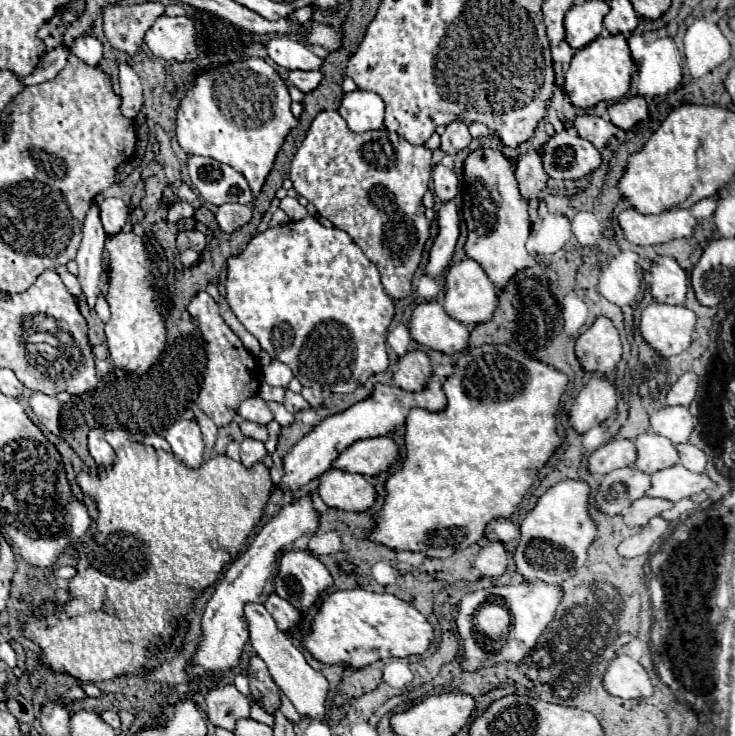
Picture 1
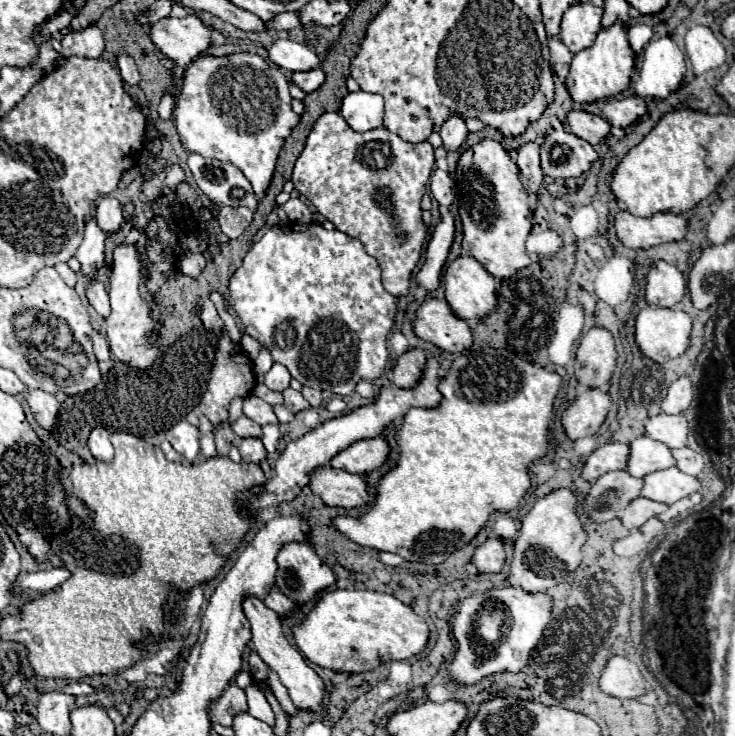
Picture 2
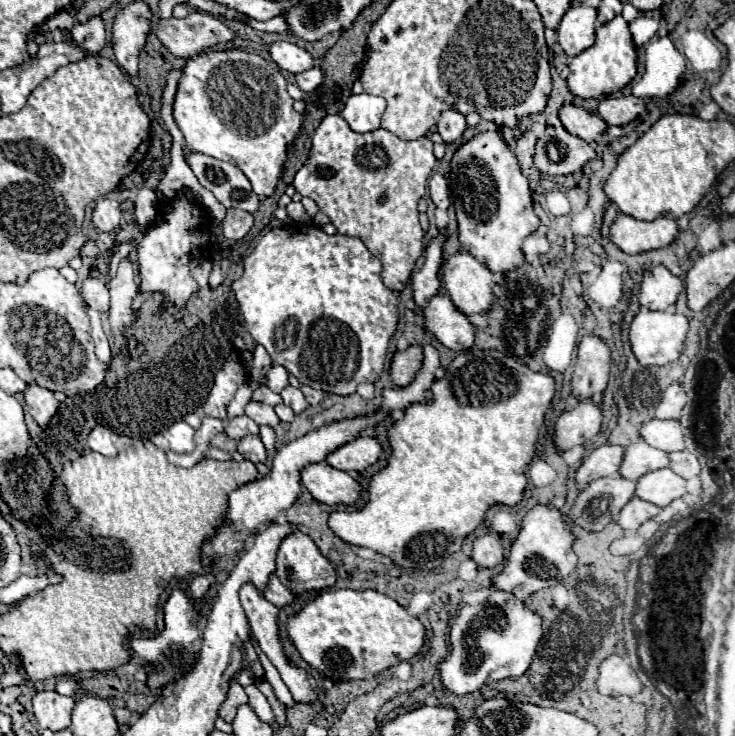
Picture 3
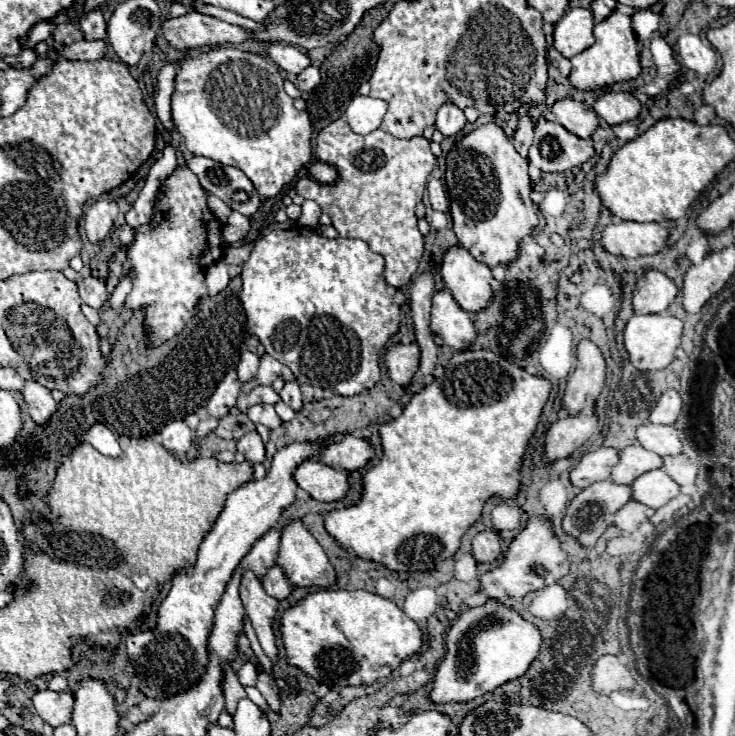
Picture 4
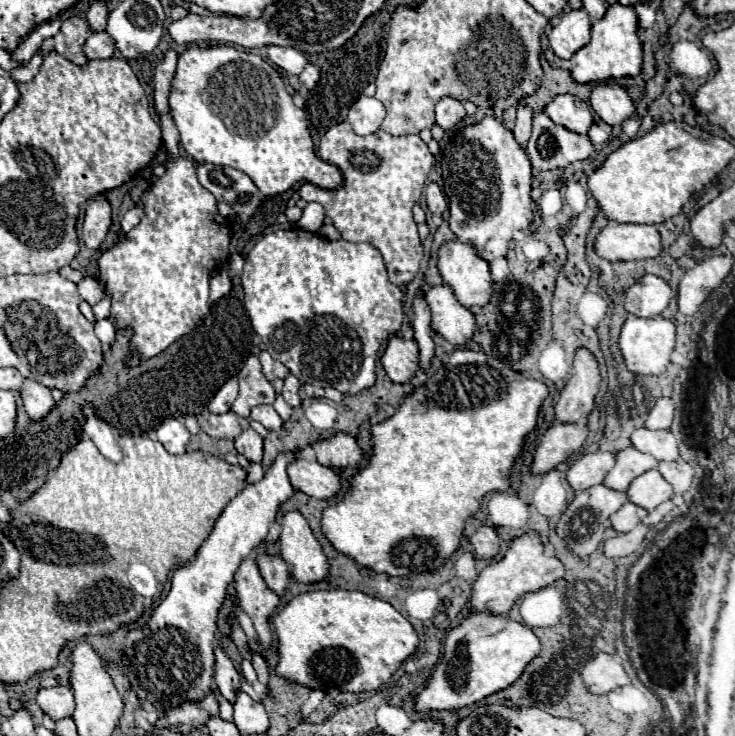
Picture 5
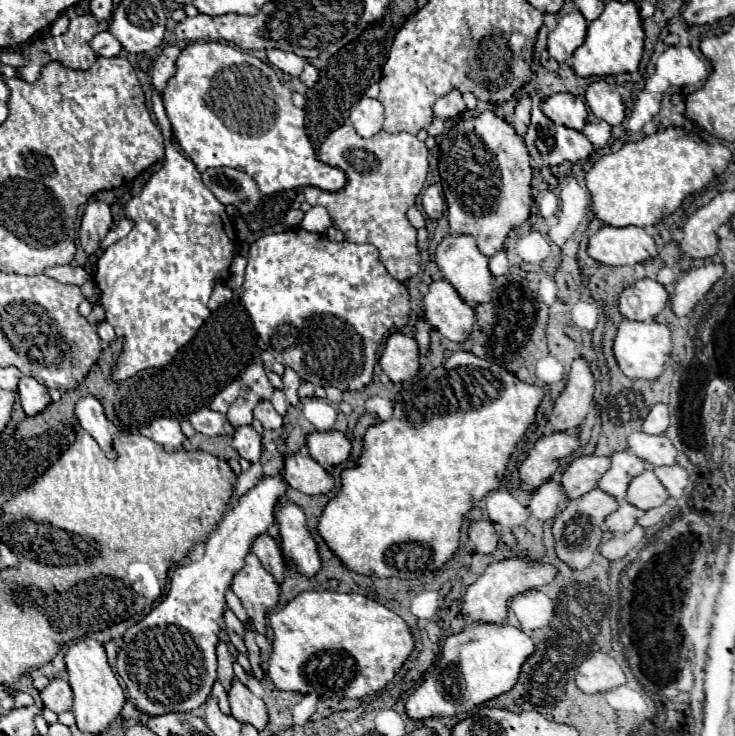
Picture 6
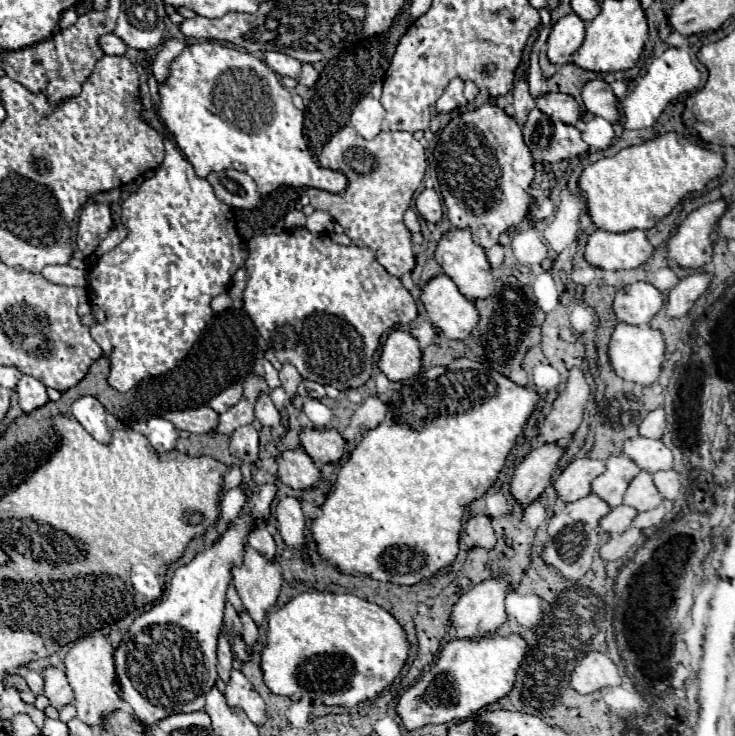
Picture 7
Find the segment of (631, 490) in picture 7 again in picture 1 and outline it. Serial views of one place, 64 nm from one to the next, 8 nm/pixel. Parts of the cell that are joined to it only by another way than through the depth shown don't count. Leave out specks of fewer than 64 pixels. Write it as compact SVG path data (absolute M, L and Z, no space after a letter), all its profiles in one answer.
M678 464L672 468L664 468L660 472L654 472L650 476L650 482L652 484L646 490L646 496L664 498L670 502L678 502L682 498L690 498L696 492L714 488L714 482L706 474L690 472Z

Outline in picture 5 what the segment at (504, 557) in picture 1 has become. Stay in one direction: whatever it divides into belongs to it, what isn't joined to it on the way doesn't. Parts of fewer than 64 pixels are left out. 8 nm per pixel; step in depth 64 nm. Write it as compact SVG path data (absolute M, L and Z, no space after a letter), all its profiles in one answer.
M480 526L472 536L470 536L470 544L474 546L474 552L478 558L494 558L498 554L500 548L500 536L496 534L496 530L492 526Z

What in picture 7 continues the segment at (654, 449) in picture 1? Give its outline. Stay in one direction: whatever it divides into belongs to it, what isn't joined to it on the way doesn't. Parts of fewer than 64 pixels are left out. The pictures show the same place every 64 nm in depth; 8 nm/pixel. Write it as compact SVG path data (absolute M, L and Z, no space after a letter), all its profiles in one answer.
M610 456L604 474L592 480L592 494L602 498L610 508L616 508L622 504L622 496L638 472L640 468L626 456Z

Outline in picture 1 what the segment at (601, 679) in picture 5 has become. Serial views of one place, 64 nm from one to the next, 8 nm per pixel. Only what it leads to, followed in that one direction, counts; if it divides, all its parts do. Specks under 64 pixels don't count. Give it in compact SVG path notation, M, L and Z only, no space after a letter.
M618 656L604 674L604 688L620 698L644 698L654 692L646 670L630 656Z

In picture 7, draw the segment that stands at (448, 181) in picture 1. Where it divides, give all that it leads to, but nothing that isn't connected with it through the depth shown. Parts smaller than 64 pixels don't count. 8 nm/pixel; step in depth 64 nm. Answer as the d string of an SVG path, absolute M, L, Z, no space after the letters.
M422 190L416 198L416 212L428 222L438 224L442 218L442 202L434 190Z

